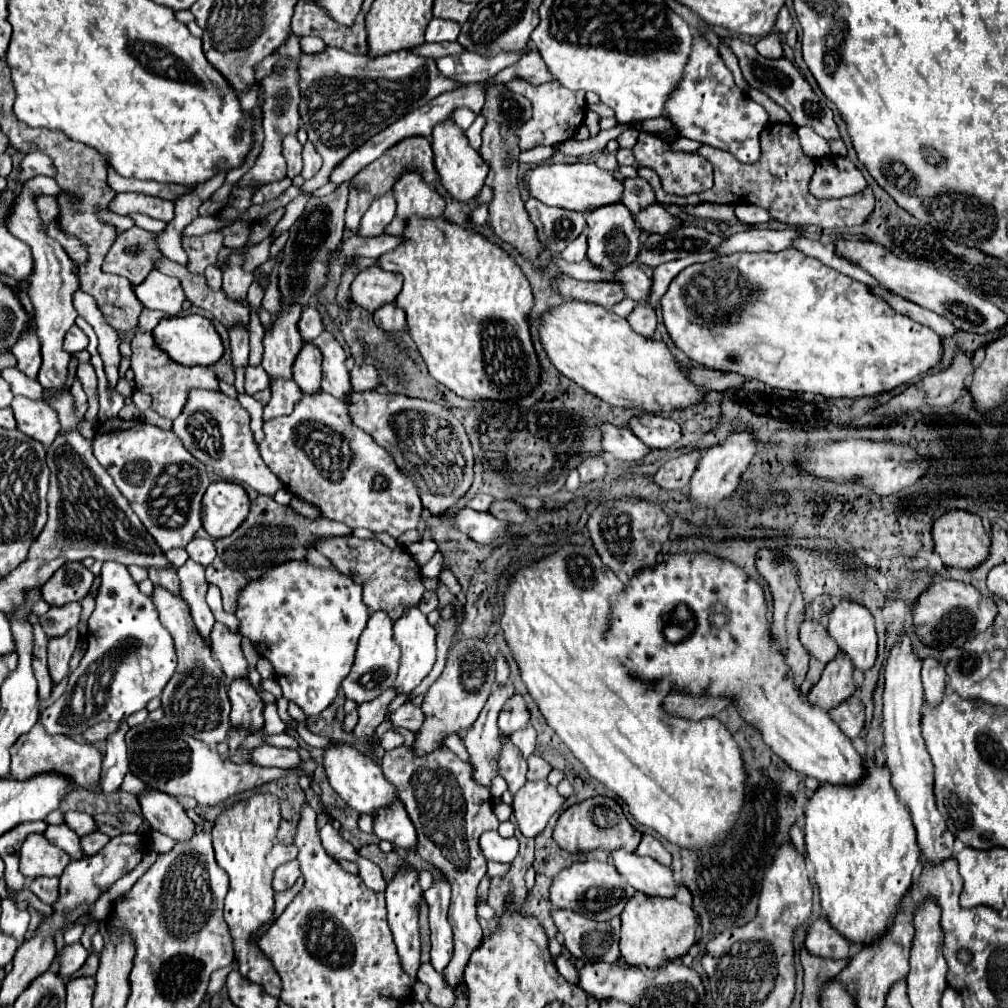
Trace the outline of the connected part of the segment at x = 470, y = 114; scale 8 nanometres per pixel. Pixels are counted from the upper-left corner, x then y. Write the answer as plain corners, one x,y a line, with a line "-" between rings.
456,109
454,113
452,113
452,119
454,119
454,123
460,127
460,129
468,129
470,125
472,125
472,121
476,119
476,113
474,111
468,111
468,109

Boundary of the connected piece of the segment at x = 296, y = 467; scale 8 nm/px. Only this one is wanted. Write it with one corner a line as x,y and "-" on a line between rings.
322,389
316,395
304,395
292,415
276,417
264,423
264,441
260,443
260,455
270,471
298,497
316,505
322,517
346,523
348,527
364,527
376,533
390,533
394,539
400,537
408,529
416,529
422,503
418,497
418,489
408,479
408,475
400,473
392,455
382,449
366,431
356,427
348,417
348,407
340,403
340,399
324,393

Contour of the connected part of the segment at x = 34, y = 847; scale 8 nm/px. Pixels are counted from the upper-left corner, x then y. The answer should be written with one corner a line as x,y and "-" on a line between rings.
32,833
26,837
20,851
20,873
26,879
36,877
60,877
70,863
70,855
60,847
48,843
44,835

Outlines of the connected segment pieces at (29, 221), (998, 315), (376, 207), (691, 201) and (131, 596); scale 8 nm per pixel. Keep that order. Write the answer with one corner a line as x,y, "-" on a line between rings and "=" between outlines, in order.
38,175
34,179
30,179
28,183
24,183
22,191
18,193
18,197
12,201
12,211
6,217
6,227
8,231
22,239
30,251
32,251
32,259
34,259
34,269
32,269
32,279
30,279
30,299
34,303
36,309
36,327
38,327
38,337
42,343
42,369
38,373
38,381
42,383
42,387
48,389
60,389
66,381
66,373
68,373
68,361
70,361
70,353
66,353
62,349
62,339
66,335
66,331
74,325
74,319
78,317
76,309
72,307
72,295
78,289
78,281
76,275
72,273
72,259
66,255
66,251
62,249
62,245
54,239
50,239
42,227
42,219
38,215
36,209
36,197
40,195
57,195
63,193
58,183
50,177
=
838,239
834,243
834,249
836,249
838,257
848,259
848,261
856,263
858,267
862,267
864,271
868,271
884,289
888,289
888,291
892,291
892,293
896,293
896,295
900,295
900,297
924,307
924,309
930,309
930,311
946,317
960,331
984,335
988,331
1004,327
1004,323
1006,323
1006,315
996,305
984,301
982,297
978,297
976,293
958,285
954,279
942,275
940,271
924,267
924,263
920,263
916,259
900,259
900,255
892,253
890,249
886,249
880,243
=
390,193
382,195
380,199
376,199
370,205
370,209
366,211
366,215
362,217
358,235
362,235
362,237
382,235
384,227
394,219
394,213
396,213
396,201
394,201
394,197
=
768,123
768,127
760,133
760,151
762,151
760,163
740,163
728,151
700,145
696,153
714,165
714,187
708,193
690,195
690,197
668,195
660,183
660,177
654,171
650,171
650,167
638,169
638,175
644,177
652,185
656,199
662,205
670,205
670,203
676,203
676,205
752,203
752,205
764,207
772,215
772,219
792,225
792,227
804,227
804,225
816,225
822,229
854,227
854,225
862,225
868,219
868,215
874,211
874,195
872,195
870,187
866,187
864,191
860,191
852,197
840,197
840,199
816,199
808,191
808,183
810,183
814,165
810,165
810,159
800,151
800,141
798,141
794,125
=
122,563
102,565
102,583
96,609
88,619
88,649
70,677
64,695
50,705
40,723
48,733
78,739
92,723
124,721
162,693
176,669
174,641
158,621
158,611
148,595
142,595

